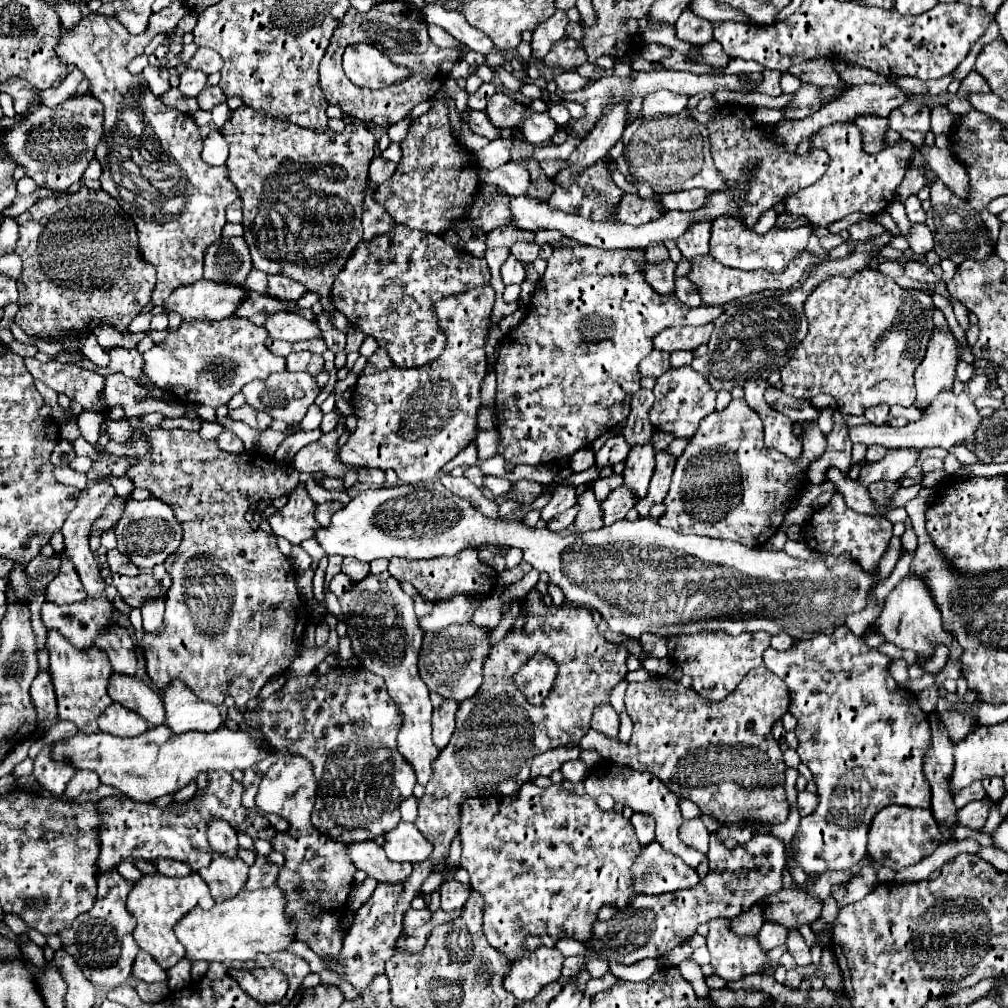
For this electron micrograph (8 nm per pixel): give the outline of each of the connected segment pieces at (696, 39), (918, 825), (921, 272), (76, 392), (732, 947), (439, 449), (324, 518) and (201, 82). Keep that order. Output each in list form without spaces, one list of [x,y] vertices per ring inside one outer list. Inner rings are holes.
[[[687,9],[675,21],[675,27],[677,27],[677,37],[681,41],[701,45],[701,43],[707,43],[707,41],[713,39],[713,27],[715,27],[715,23],[711,23],[711,21],[707,21],[703,17],[697,17],[693,11]]]
[[[889,805],[883,807],[869,825],[869,843],[867,851],[869,855],[893,871],[901,871],[909,865],[915,865],[923,857],[931,855],[941,843],[941,833],[937,829],[937,821],[933,819],[933,813],[929,809],[911,809],[911,807],[899,807]]]
[[[919,261],[905,263],[905,275],[915,279],[915,281],[925,281],[925,283],[937,283],[939,281],[939,277],[933,275],[933,271],[929,269],[929,265],[919,263]]]
[[[25,357],[23,363],[37,381],[57,393],[65,393],[69,399],[75,399],[85,411],[101,411],[95,399],[99,399],[99,391],[103,389],[103,375],[73,363],[59,363],[55,359],[41,363],[33,357]]]
[[[723,919],[709,923],[707,947],[713,973],[725,981],[739,981],[747,975],[761,973],[761,965],[767,963],[767,957],[755,937],[737,937],[725,925]]]
[[[491,285],[439,299],[433,311],[447,337],[439,359],[417,367],[417,371],[403,371],[393,365],[385,369],[383,379],[357,379],[351,395],[357,431],[341,447],[339,455],[345,463],[395,469],[403,483],[425,483],[475,439],[479,385],[487,369],[481,347],[489,335],[493,303]]]
[[[327,501],[327,503],[321,503],[321,505],[317,505],[317,509],[315,509],[315,519],[319,521],[321,527],[327,527],[331,515],[333,515],[335,511],[339,511],[341,507],[343,507],[341,501]]]
[[[185,69],[185,73],[181,75],[179,89],[183,91],[183,95],[197,97],[203,91],[205,83],[207,83],[207,73],[203,73],[199,69]]]

